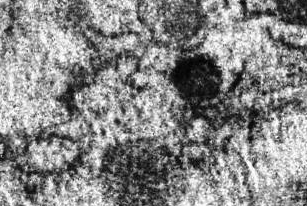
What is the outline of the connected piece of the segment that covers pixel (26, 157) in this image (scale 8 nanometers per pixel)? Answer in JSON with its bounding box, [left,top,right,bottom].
[18,133,82,177]

